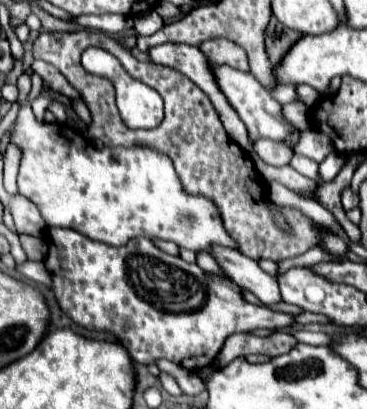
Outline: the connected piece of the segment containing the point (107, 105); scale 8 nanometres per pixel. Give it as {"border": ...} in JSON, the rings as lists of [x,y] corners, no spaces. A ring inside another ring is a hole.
{"border":[[[82,30],[82,32],[72,32],[72,34],[70,32],[42,32],[38,40],[34,42],[34,58],[40,58],[56,66],[66,76],[66,80],[82,94],[82,100],[90,108],[92,120],[94,120],[86,132],[90,140],[102,140],[104,146],[112,146],[112,148],[114,146],[124,146],[124,148],[146,146],[146,148],[166,154],[174,162],[176,174],[184,190],[194,196],[204,196],[216,204],[228,236],[234,240],[236,248],[248,258],[256,262],[262,258],[280,262],[288,258],[296,258],[304,254],[308,248],[318,244],[316,224],[294,208],[284,208],[288,222],[292,222],[294,234],[286,236],[284,232],[276,230],[268,214],[264,182],[260,180],[260,174],[256,174],[250,154],[228,138],[210,98],[184,74],[172,68],[154,64],[154,62],[140,62],[132,56],[130,50],[126,50],[114,38],[96,30],[94,32]],[[88,46],[100,46],[112,52],[116,58],[120,58],[124,70],[128,70],[132,78],[142,80],[144,84],[152,86],[164,98],[164,120],[160,126],[152,130],[132,130],[122,122],[120,112],[116,108],[112,84],[106,82],[104,78],[96,78],[88,74],[80,64],[80,56]]]}

